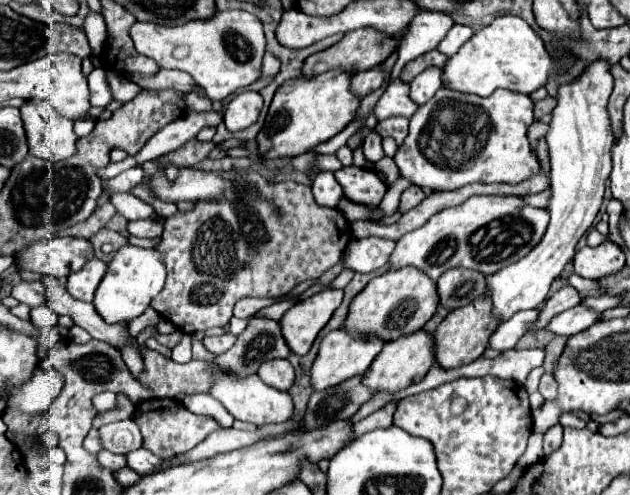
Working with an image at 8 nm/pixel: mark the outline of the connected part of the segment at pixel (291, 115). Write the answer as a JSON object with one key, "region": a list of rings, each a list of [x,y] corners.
{"region":[[[330,69],[328,73],[320,73],[310,79],[288,79],[276,91],[264,129],[256,137],[260,155],[266,159],[296,157],[340,133],[356,117],[360,107],[360,97],[350,91],[350,79],[352,75],[344,69]]]}

